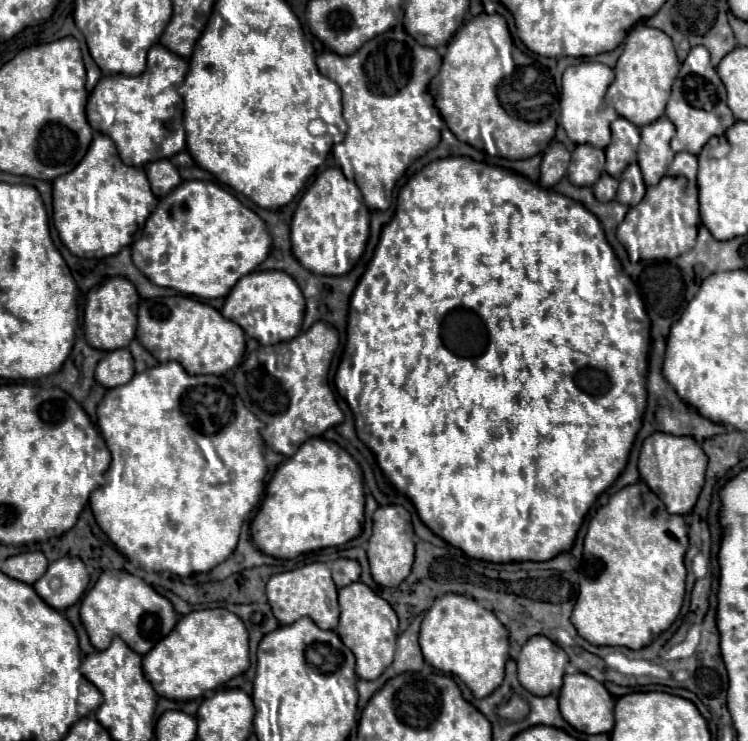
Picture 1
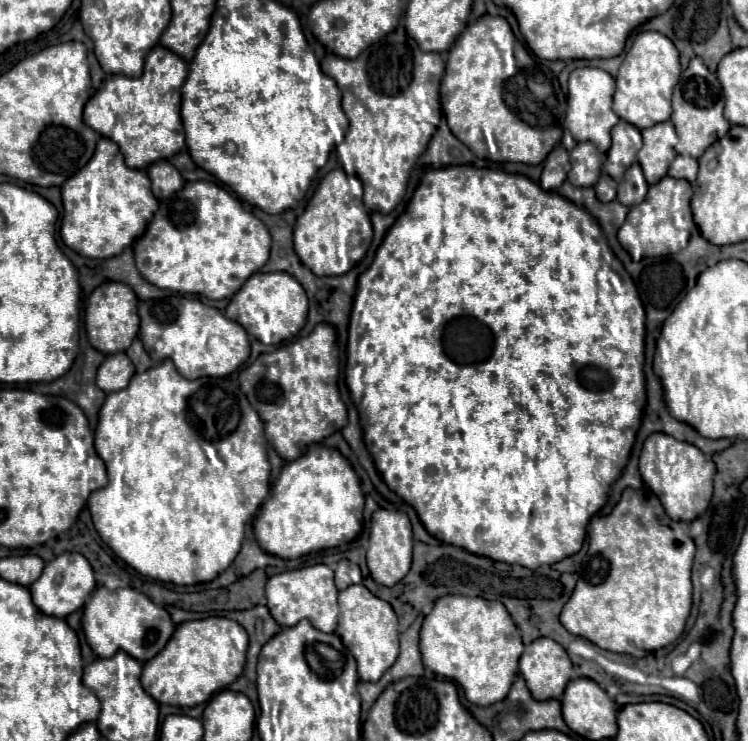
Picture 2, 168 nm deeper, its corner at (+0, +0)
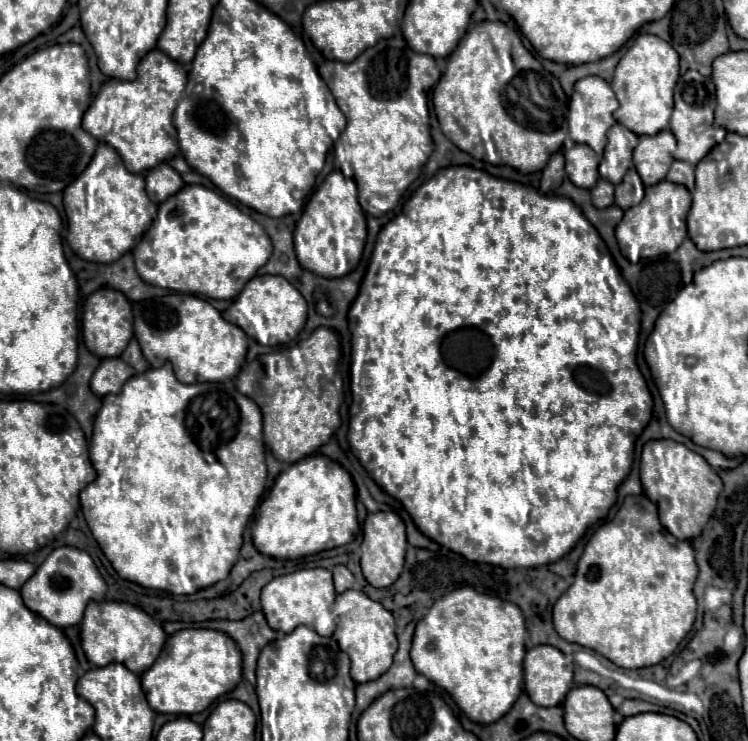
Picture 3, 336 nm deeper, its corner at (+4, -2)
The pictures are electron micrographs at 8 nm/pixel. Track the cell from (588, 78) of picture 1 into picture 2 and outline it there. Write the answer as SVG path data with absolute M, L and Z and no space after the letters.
M576 68L570 74L568 86L568 108L566 128L572 132L576 142L594 142L600 152L606 154L610 148L610 130L618 124L618 116L612 112L612 96L616 90L614 78L600 68Z

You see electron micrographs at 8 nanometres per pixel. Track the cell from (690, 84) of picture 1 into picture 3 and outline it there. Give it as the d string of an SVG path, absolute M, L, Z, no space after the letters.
M688 70L676 84L674 90L674 112L670 118L670 130L676 136L676 150L674 150L674 158L676 160L684 160L690 164L698 164L712 146L720 144L726 136L724 128L716 128L714 126L714 108L716 108L716 90L714 90L714 82L710 78L704 78L700 72L696 70Z

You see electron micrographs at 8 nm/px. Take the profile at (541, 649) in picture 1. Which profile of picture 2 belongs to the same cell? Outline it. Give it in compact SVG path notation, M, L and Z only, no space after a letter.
M538 638L520 656L520 674L536 700L560 700L572 678L572 662L558 642Z

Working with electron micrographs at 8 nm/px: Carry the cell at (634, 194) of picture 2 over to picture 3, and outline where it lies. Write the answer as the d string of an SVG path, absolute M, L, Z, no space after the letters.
M630 168L624 176L624 180L616 186L616 204L622 210L628 210L628 208L636 206L642 198L644 198L644 184L642 184L640 176L636 174L636 170Z

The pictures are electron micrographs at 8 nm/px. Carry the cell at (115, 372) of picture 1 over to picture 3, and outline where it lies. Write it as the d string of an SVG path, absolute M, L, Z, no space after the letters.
M106 358L94 372L90 388L96 396L104 398L108 394L118 394L122 384L134 374L134 368L120 358Z

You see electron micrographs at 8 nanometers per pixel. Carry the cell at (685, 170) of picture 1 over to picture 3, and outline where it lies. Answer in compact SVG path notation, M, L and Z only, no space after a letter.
M674 160L666 180L682 184L682 186L686 186L692 192L694 190L694 166L688 164L688 162L682 162L682 160Z

